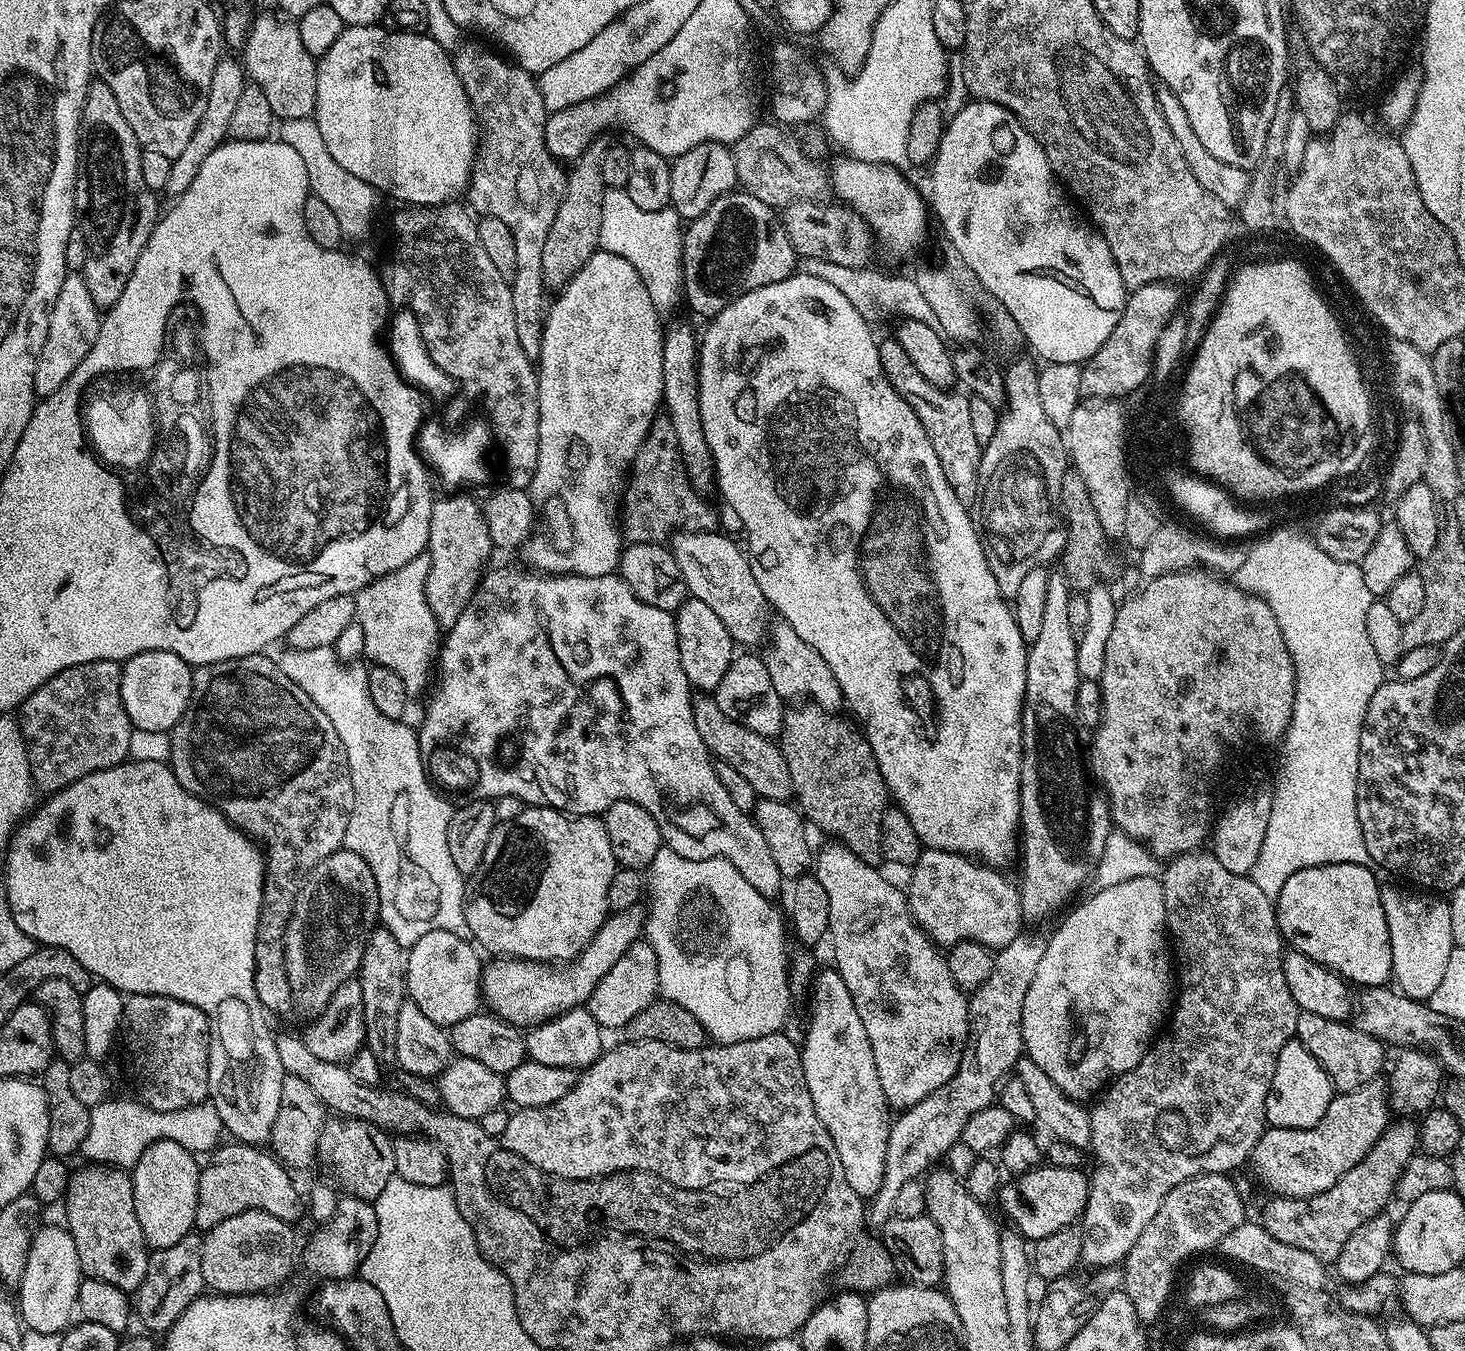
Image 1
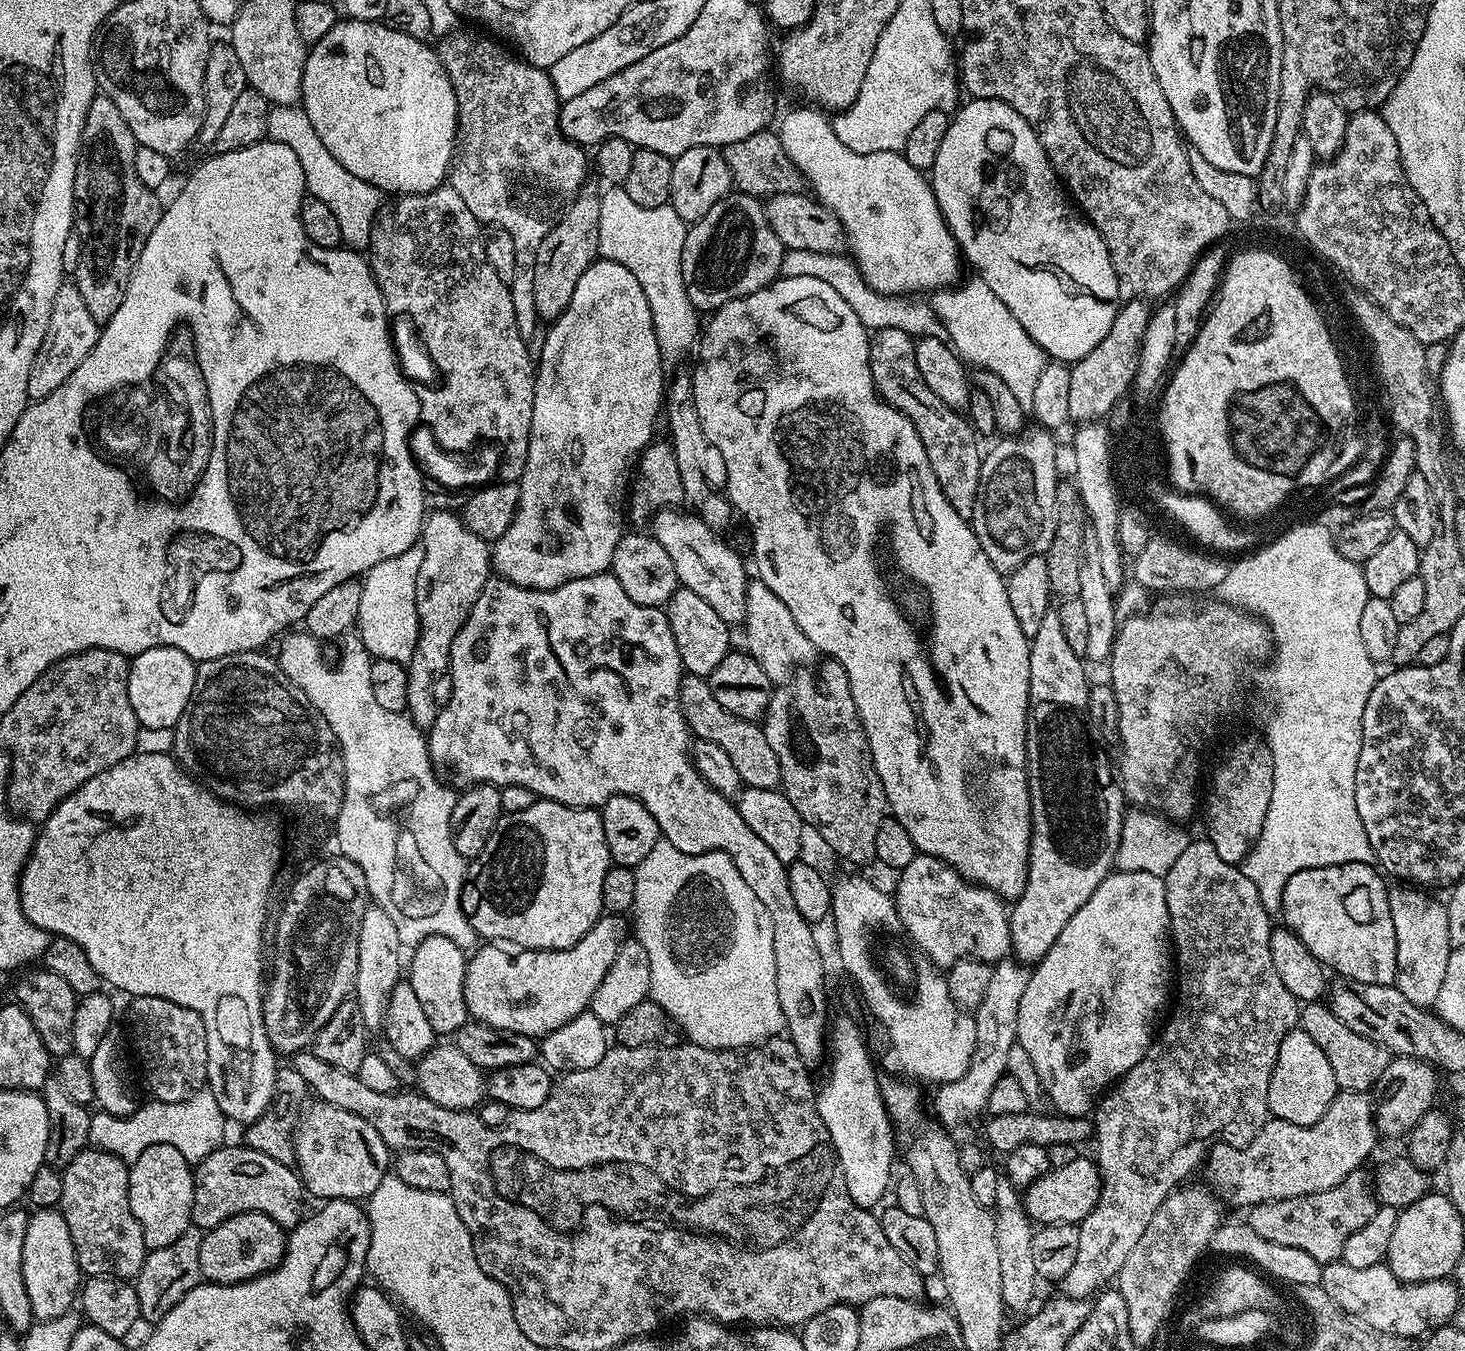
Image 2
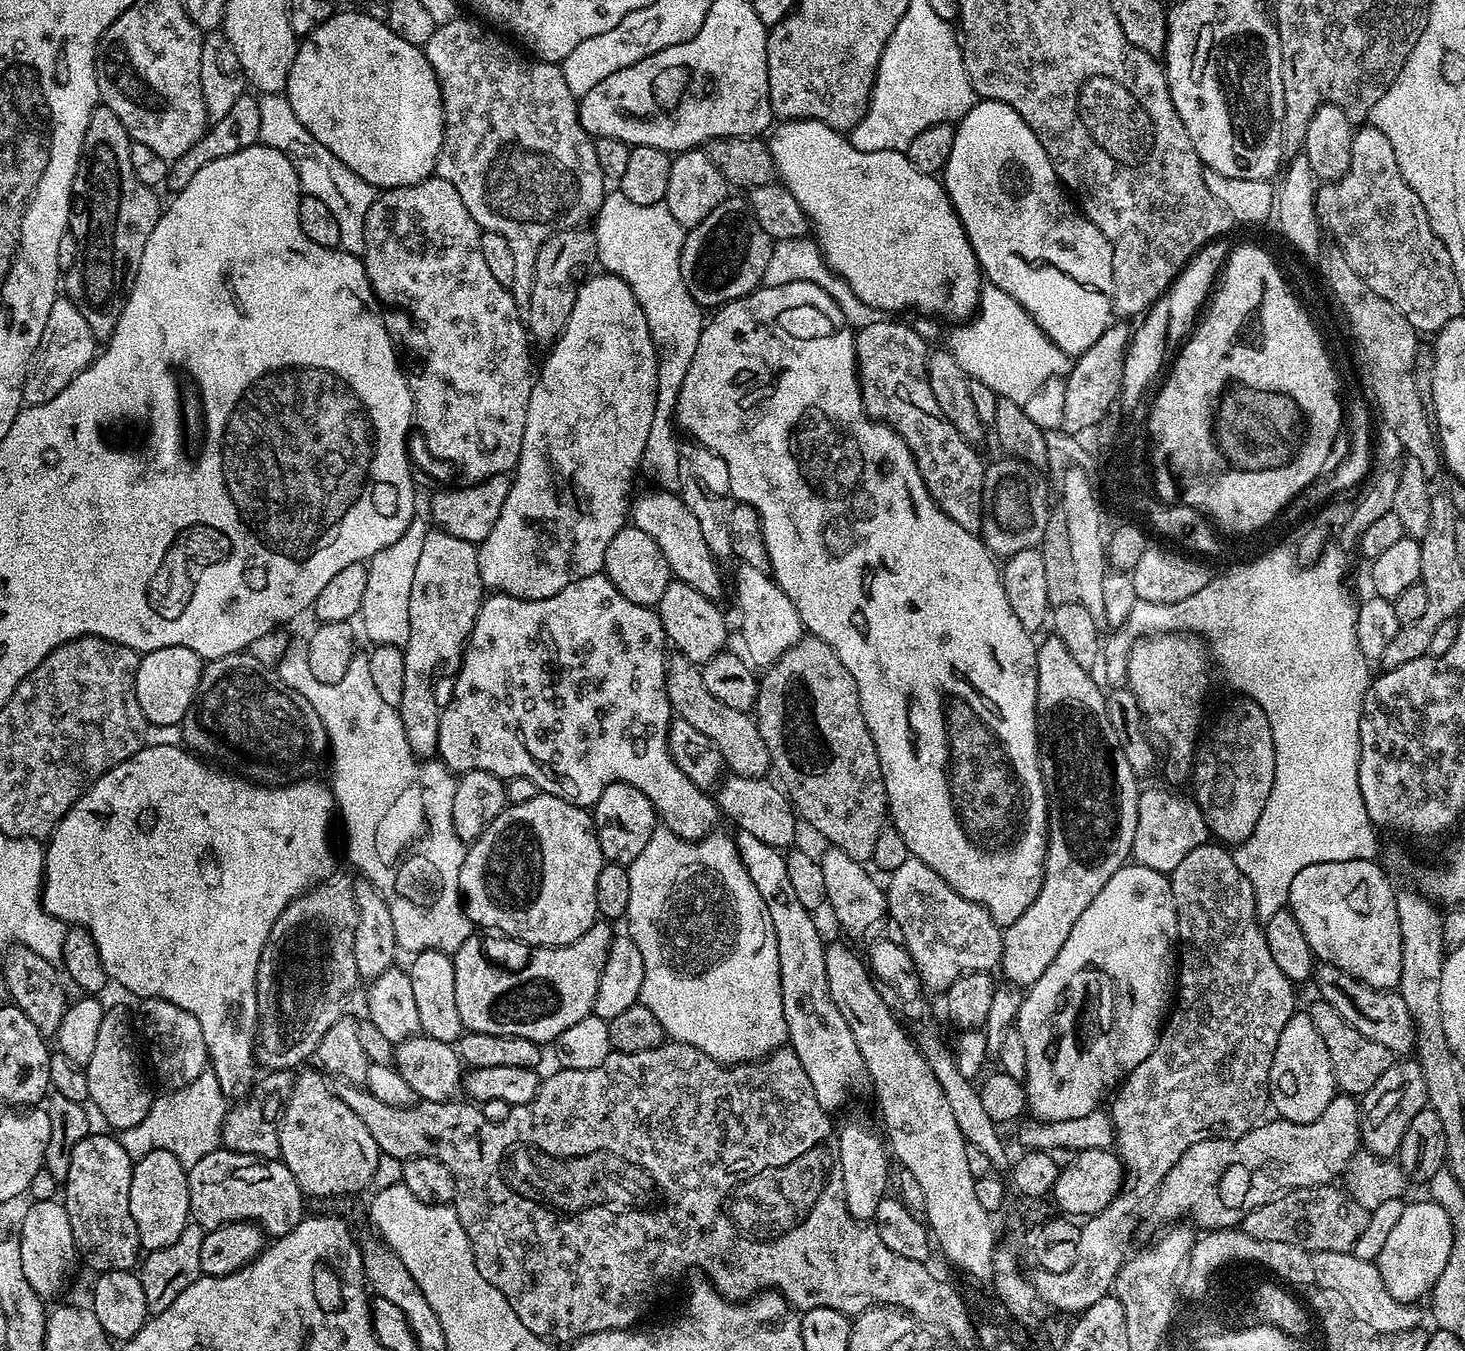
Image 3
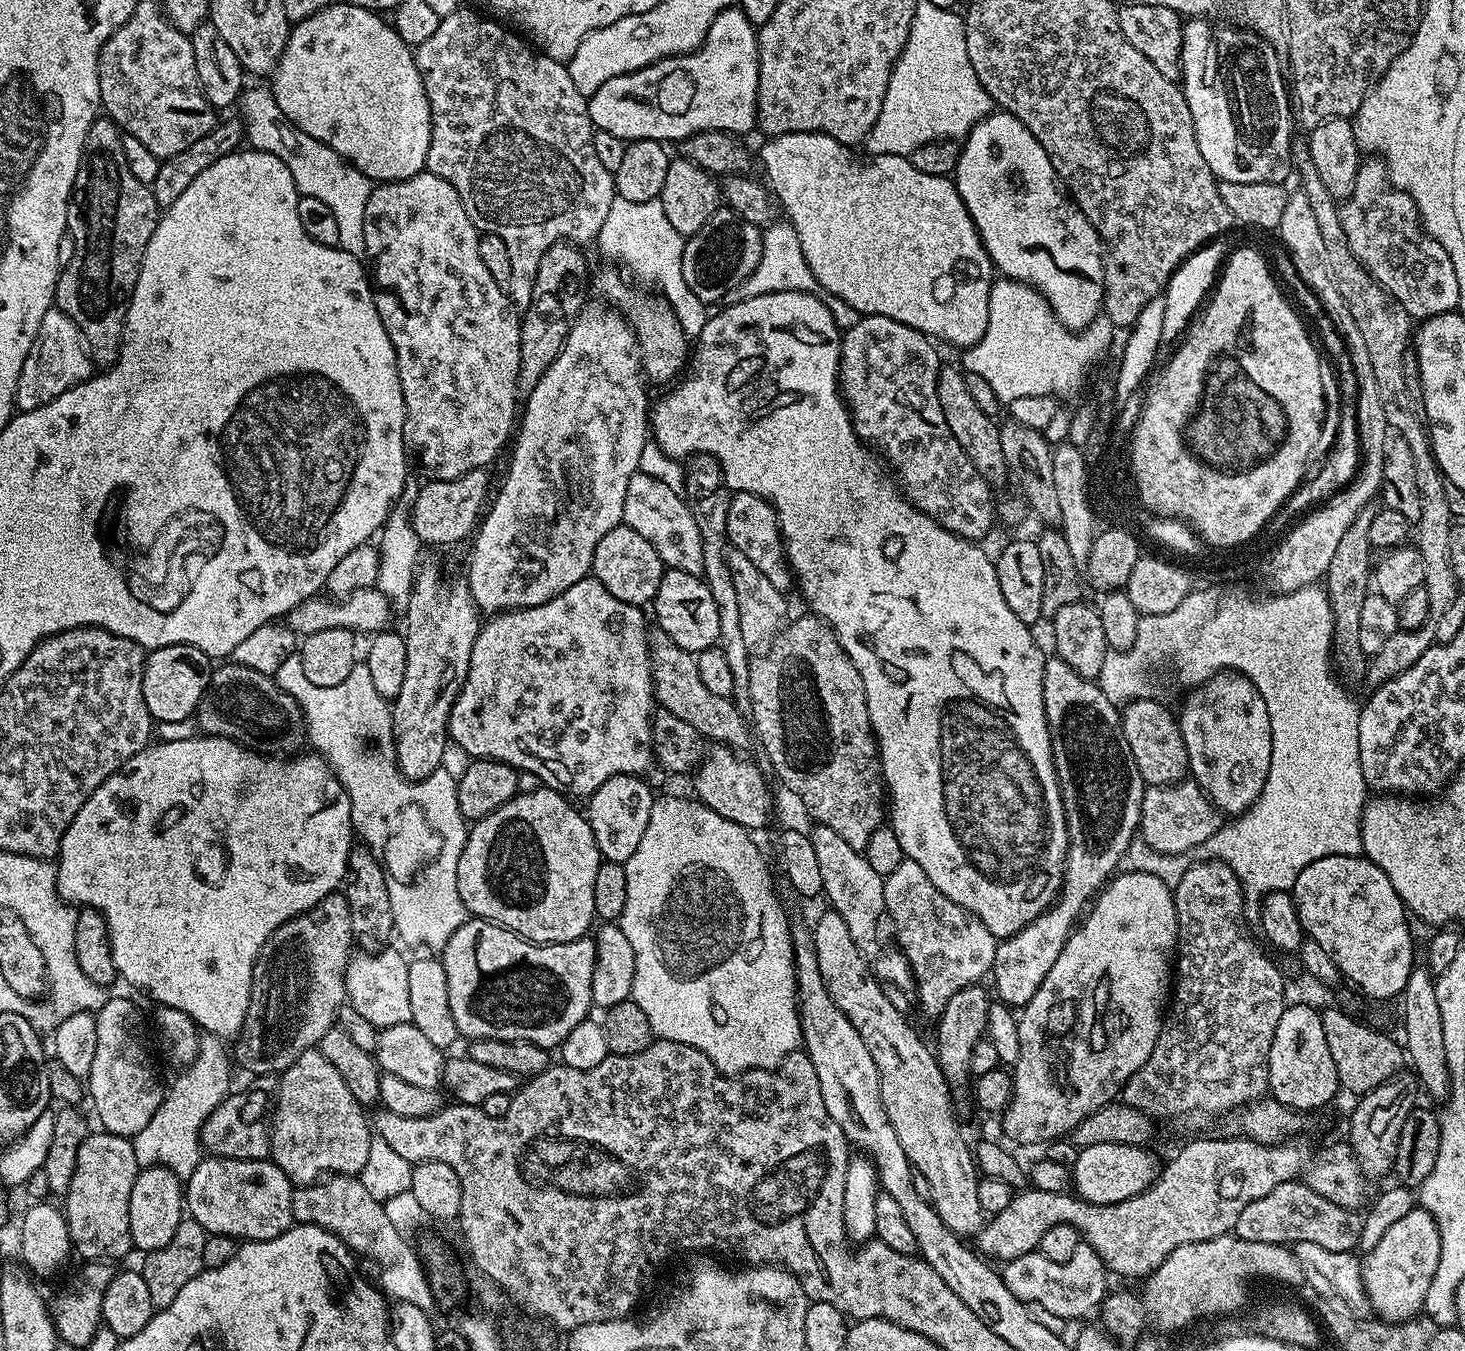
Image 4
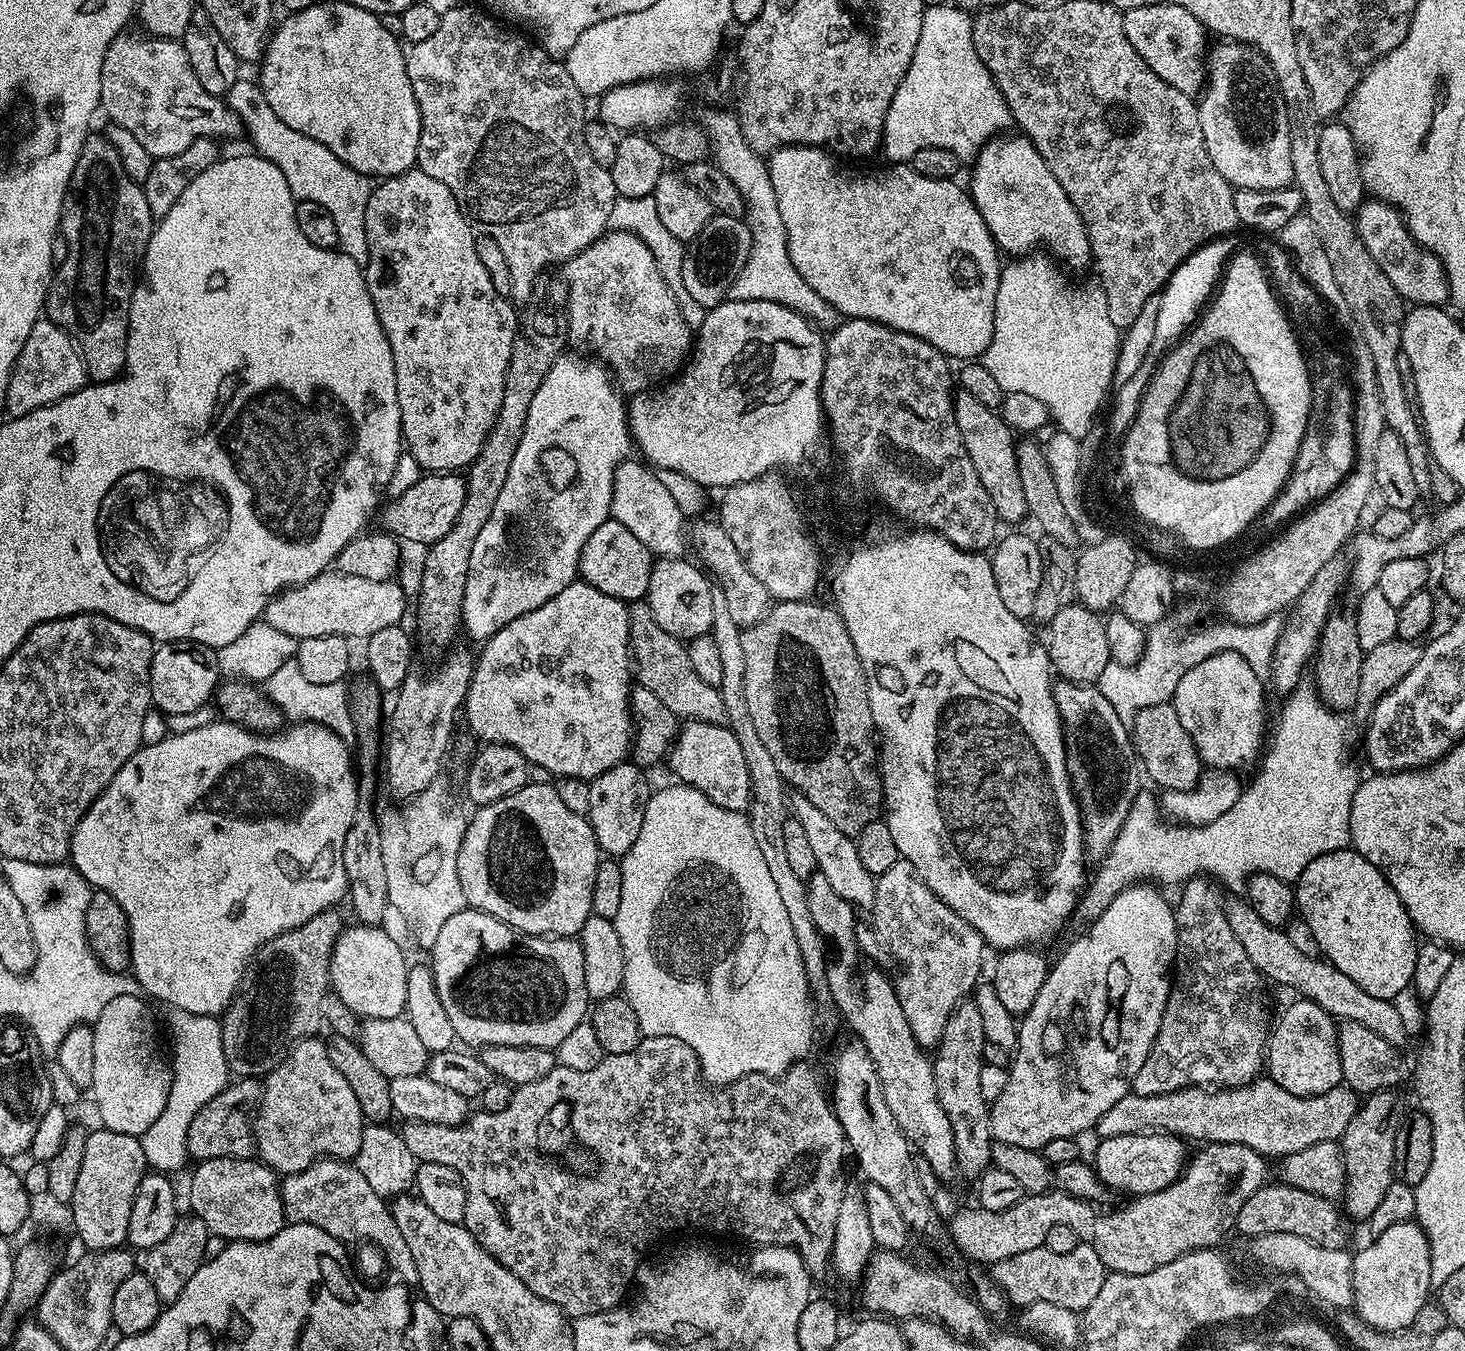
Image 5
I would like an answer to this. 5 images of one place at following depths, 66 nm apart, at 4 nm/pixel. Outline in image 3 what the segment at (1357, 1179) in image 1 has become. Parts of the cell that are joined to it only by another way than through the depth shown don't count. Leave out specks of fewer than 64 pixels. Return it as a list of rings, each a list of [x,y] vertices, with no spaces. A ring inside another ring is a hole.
[[[1335,1183],[1319,1184],[1284,1192],[1270,1202],[1250,1210],[1242,1230],[1250,1234],[1250,1238],[1258,1238],[1258,1242],[1290,1242],[1290,1246],[1298,1246],[1311,1253],[1351,1252],[1362,1230],[1366,1230],[1368,1213],[1362,1206],[1355,1204],[1343,1187]]]

